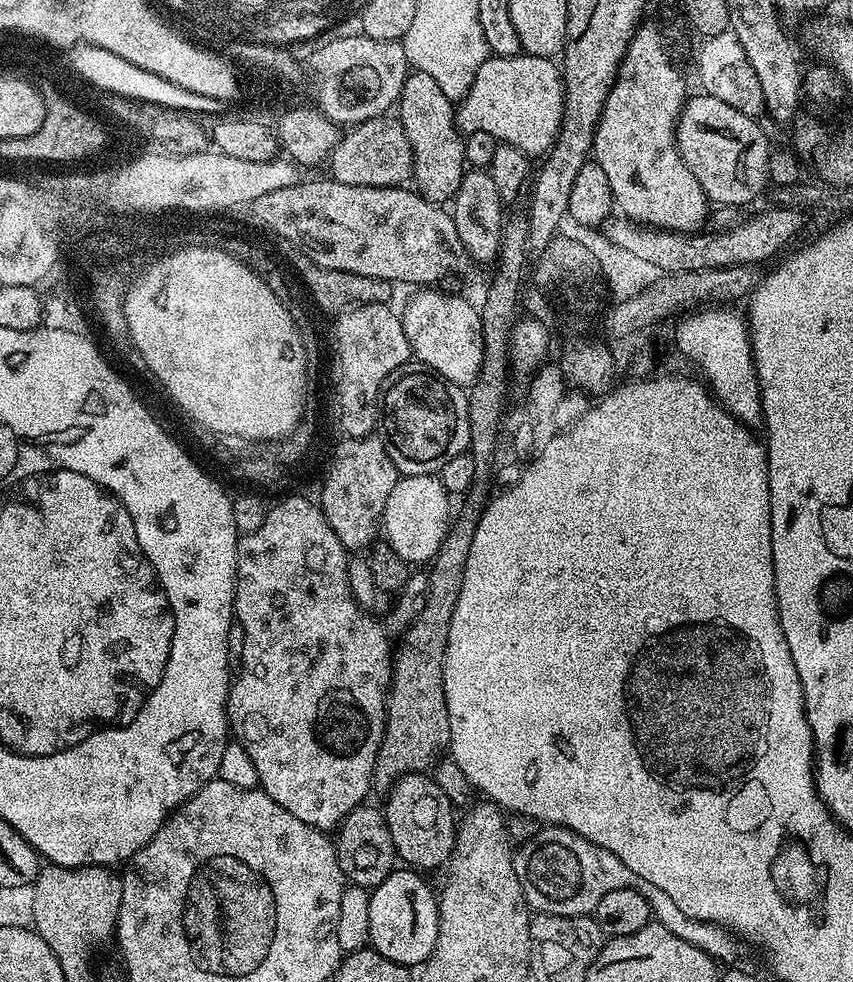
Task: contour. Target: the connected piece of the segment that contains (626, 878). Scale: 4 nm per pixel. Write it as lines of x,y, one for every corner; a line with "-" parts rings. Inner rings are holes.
544,826
527,844
515,849
512,861
518,874
518,882
524,891
524,901
529,909
546,916
586,916
595,913
598,902
610,890
638,890
642,898
652,908
652,915
670,934
682,938
682,942
690,942
690,946
698,946
717,962
732,966
737,963
736,955
742,947
728,929
720,924
702,922
682,914
682,910
669,898
659,886
646,882
646,878
638,878
622,858
618,858
610,850
582,838
568,828

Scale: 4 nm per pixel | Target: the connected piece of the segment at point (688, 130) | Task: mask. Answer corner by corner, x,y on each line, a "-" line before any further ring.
699,94
685,99
684,110
676,123
676,145
680,151
682,162
698,178
698,186
708,195
709,201
716,206
741,206
764,196
769,187
768,167
772,152
768,148
768,136
760,129
760,120
742,114
742,110
734,110
734,106
726,106
722,98
714,98
710,94

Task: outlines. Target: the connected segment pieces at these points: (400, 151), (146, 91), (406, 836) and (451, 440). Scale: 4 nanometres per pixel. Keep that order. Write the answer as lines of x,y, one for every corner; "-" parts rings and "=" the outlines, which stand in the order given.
373,114
369,120
359,121
341,135
338,146
327,161
326,168
332,171
329,172
331,179
343,184
395,188
409,183
412,176
412,162
411,145
400,121
388,114
=
102,46
76,48
75,52
72,52
72,62
80,72
84,73
83,83
101,88
104,94
112,93
123,96
127,100
166,106
176,112
201,114
200,112
216,112
222,108
221,101
206,98
206,94
194,94
194,90
182,90
182,86
174,86
174,82
166,82
166,78
150,70
142,70
142,66
134,66
134,62
126,62
126,58
118,58
118,54
110,54
110,50
102,50
=
409,772
387,789
386,796
388,801
382,804
382,811
397,857
416,870
443,869
452,858
458,820
455,815
452,817
454,807
435,784
433,777
422,772
=
409,362
384,380
380,392
380,432
397,472
403,476
435,475
470,444
467,391
419,362

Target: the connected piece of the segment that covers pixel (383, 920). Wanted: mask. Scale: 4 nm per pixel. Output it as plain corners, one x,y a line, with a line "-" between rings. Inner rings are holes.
394,870
377,888
371,889
370,902
370,934
371,947
378,954
390,958
390,962
398,962
409,966
423,965
430,958
434,946
438,942
438,922
440,921
440,905
437,893
423,880
416,870

